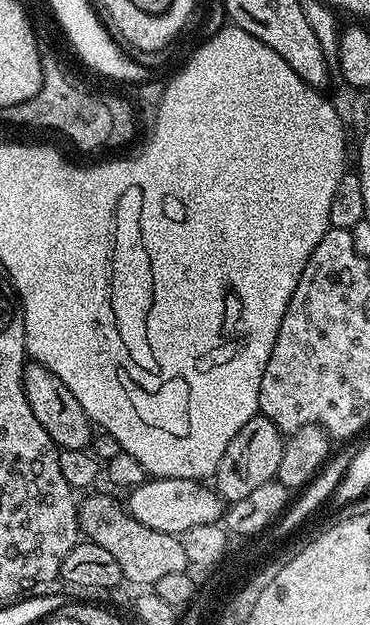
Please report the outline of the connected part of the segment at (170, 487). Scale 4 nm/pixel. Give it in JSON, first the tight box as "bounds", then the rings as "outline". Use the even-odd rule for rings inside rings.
{"bounds":[127,477,223,535],"outline":[[[153,477],[146,479],[128,495],[127,508],[129,514],[143,527],[151,527],[151,531],[163,531],[180,535],[187,527],[215,525],[222,520],[223,502],[216,488],[207,486],[197,479],[175,479],[174,477]]]}

